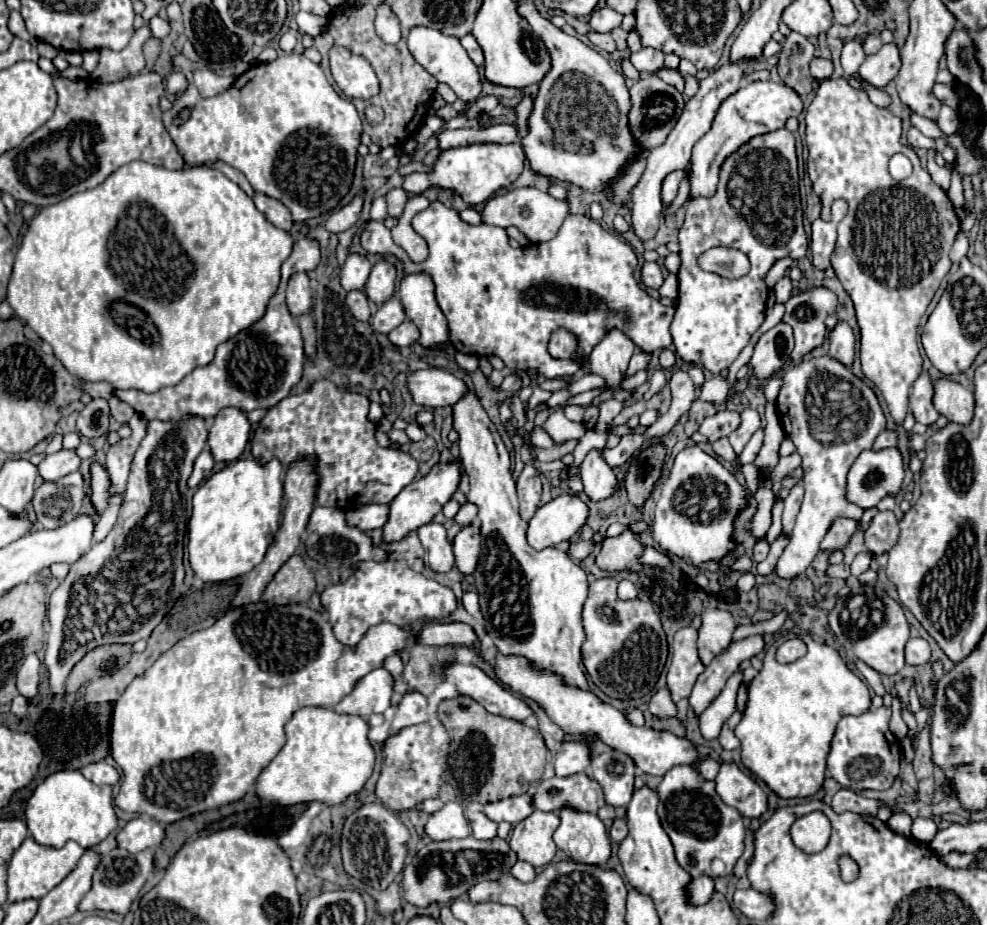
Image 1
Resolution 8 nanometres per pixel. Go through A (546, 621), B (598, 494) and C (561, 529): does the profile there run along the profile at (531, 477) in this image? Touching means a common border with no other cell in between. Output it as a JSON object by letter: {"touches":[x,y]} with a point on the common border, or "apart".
{"A":{"touches":[518,504]},"B":"apart","C":{"touches":[535,512]}}

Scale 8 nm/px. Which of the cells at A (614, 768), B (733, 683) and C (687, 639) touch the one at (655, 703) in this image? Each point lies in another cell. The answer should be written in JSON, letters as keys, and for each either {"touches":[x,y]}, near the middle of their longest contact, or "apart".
{"A":"apart","B":"apart","C":{"touches":[670,695]}}

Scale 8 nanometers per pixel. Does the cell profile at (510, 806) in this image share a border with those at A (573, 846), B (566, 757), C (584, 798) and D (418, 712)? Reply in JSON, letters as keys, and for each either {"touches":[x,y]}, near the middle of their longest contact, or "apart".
{"A":"apart","B":"apart","C":{"touches":[531,801]},"D":"apart"}

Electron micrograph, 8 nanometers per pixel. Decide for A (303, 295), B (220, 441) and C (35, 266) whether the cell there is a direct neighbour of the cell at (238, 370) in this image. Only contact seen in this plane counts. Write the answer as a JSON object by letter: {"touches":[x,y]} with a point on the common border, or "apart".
{"A":{"touches":[284,292]},"B":{"touches":[228,406]},"C":{"touches":[222,342]}}

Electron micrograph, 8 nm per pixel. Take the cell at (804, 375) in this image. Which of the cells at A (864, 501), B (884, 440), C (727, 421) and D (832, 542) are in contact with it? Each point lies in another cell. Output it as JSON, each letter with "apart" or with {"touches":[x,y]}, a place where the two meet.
{"A":{"touches":[846,481]},"B":{"touches":[877,436]},"C":"apart","D":{"touches":[830,526]}}

